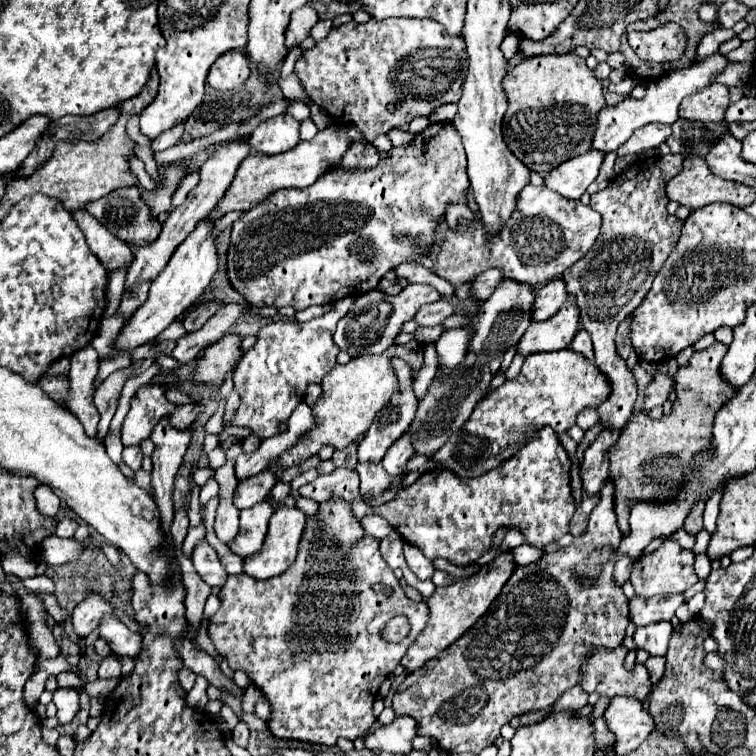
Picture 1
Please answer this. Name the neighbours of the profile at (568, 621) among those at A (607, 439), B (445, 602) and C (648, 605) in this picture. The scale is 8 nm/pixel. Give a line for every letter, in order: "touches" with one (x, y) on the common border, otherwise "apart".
A: touches (602, 485)
B: touches (469, 627)
C: touches (628, 610)

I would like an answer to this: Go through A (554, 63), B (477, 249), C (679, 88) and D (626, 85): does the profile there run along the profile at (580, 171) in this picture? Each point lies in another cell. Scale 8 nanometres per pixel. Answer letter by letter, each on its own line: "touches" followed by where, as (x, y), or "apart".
A: touches (565, 161)
B: touches (560, 193)
C: touches (599, 150)
D: apart

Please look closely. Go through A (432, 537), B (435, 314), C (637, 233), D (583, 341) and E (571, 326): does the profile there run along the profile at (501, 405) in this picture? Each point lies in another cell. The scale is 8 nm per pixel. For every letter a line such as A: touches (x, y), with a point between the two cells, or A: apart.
A: touches (470, 477)
B: apart
C: touches (608, 381)
D: touches (581, 353)
E: touches (547, 351)

